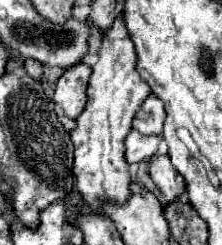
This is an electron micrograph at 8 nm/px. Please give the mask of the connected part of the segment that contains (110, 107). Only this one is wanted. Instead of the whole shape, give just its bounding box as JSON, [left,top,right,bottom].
[72,16,150,210]

